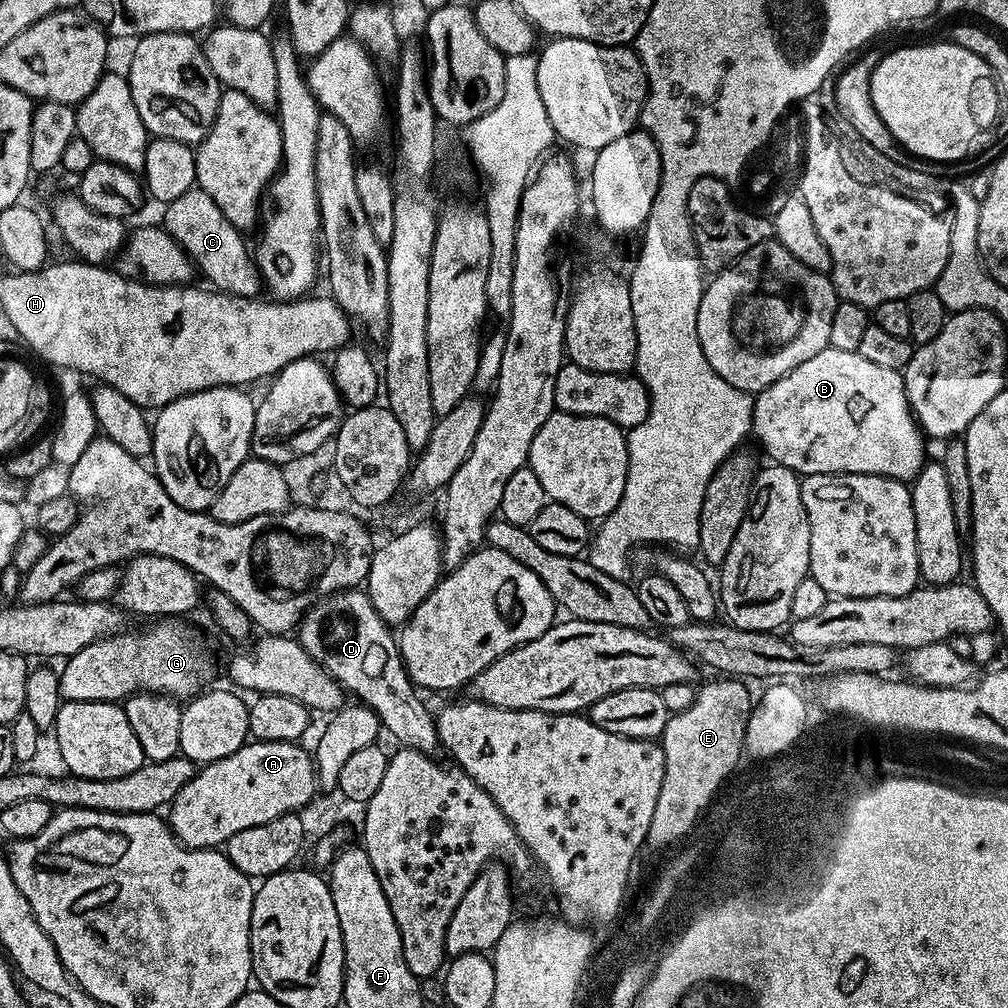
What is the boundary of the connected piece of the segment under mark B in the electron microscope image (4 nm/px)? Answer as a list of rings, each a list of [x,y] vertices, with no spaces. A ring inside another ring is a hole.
[[[831,346],[778,378],[778,382],[769,388],[755,393],[751,435],[756,436],[757,442],[764,447],[771,463],[789,468],[801,477],[853,472],[911,482],[926,463],[926,437],[908,405],[903,375],[862,358],[860,352],[847,352]]]

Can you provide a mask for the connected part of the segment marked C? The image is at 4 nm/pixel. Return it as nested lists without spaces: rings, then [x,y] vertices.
[[[198,186],[186,190],[182,198],[174,198],[163,209],[164,221],[162,227],[169,232],[174,239],[183,246],[191,258],[193,265],[209,280],[217,292],[229,292],[231,296],[259,297],[262,292],[260,269],[256,267],[253,253],[244,245],[241,229],[234,227],[218,210],[218,202],[210,198]]]

